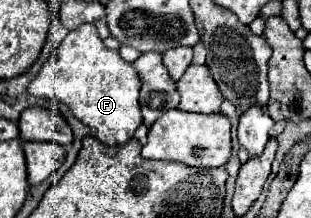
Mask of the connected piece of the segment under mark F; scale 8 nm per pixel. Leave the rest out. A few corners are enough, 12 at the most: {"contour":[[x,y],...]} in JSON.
{"contour":[[90,24],[28,86],[108,146],[142,124],[138,72]]}

